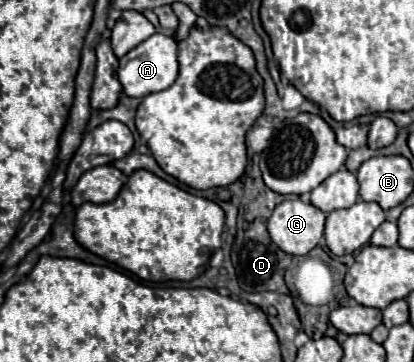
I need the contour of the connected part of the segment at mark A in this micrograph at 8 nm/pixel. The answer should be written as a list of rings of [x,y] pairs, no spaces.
[[[155,32],[153,36],[143,40],[139,46],[135,46],[131,52],[127,52],[119,60],[119,72],[117,72],[123,92],[133,98],[143,98],[147,94],[161,92],[161,90],[169,88],[177,80],[177,74],[179,74],[177,42],[163,32]]]

